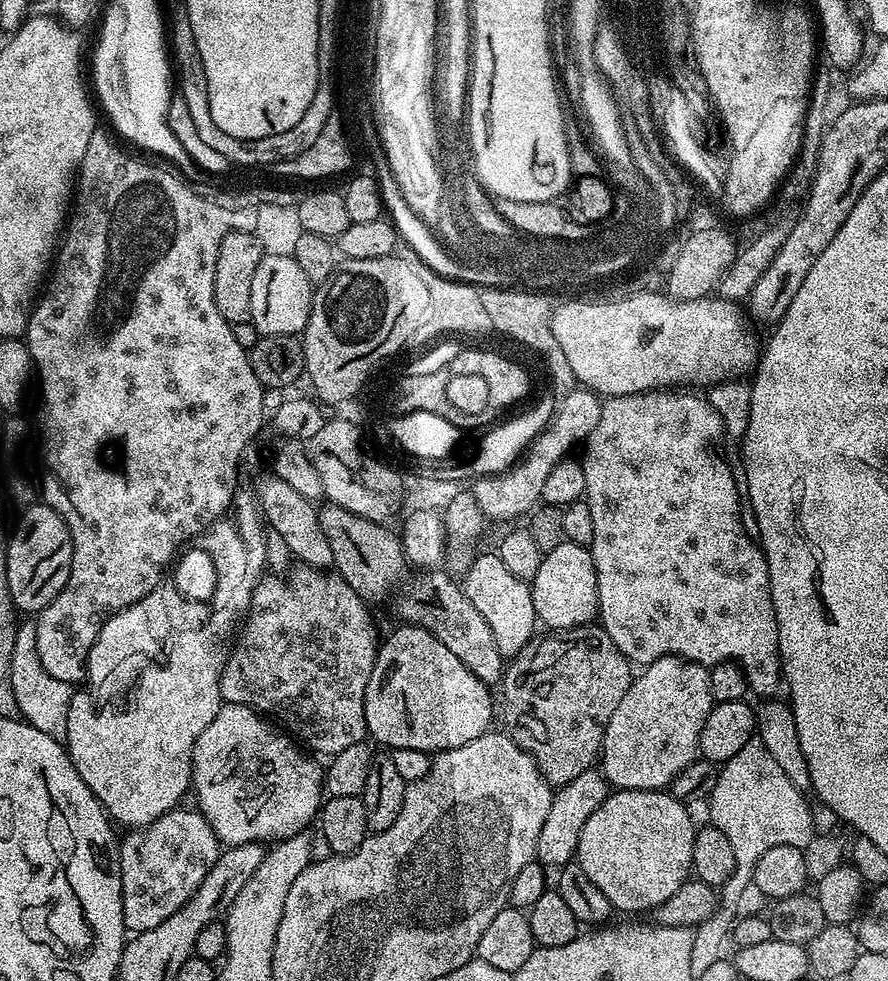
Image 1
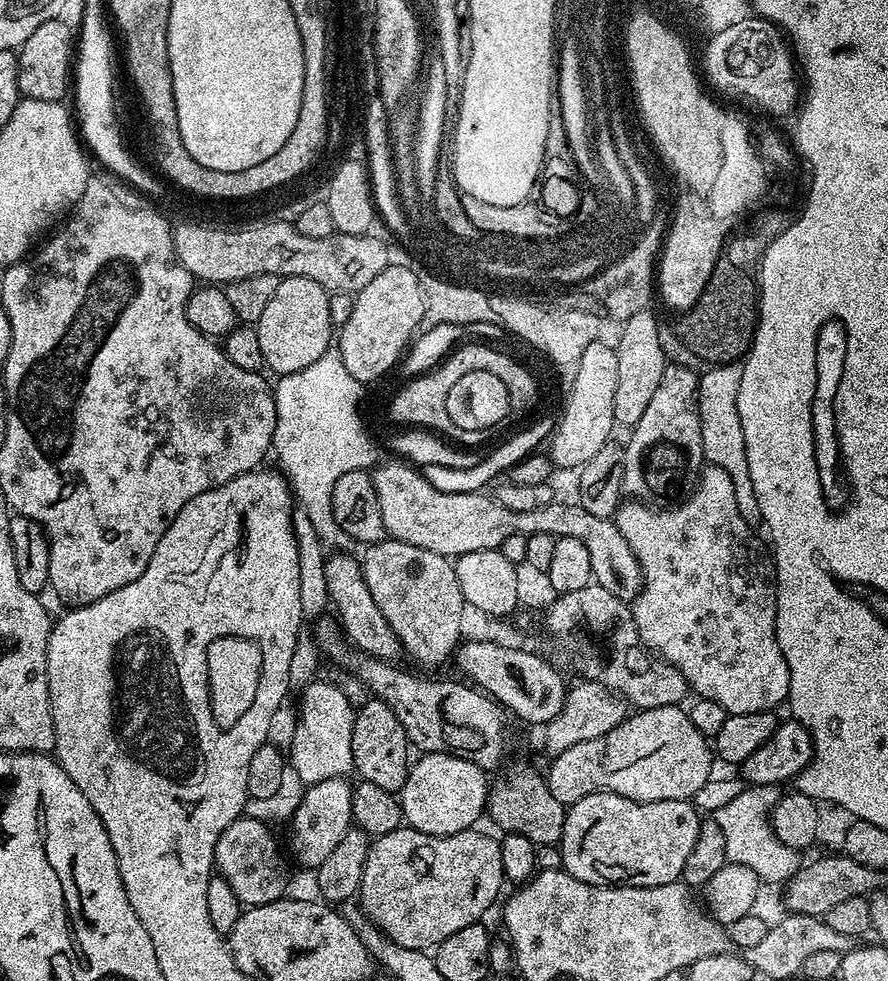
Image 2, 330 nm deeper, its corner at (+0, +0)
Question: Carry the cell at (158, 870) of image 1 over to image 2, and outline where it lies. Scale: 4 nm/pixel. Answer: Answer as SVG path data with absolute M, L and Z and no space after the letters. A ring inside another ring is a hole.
M241 818L226 826L218 838L215 871L230 882L230 890L238 894L241 905L269 904L285 895L290 872L284 869L284 856L271 830L267 823Z

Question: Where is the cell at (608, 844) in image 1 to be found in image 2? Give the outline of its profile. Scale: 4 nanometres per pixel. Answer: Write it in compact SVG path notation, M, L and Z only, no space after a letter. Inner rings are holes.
M593 792L563 813L559 850L563 871L587 884L649 888L680 880L682 866L698 839L702 816L689 801L632 801L616 793Z

